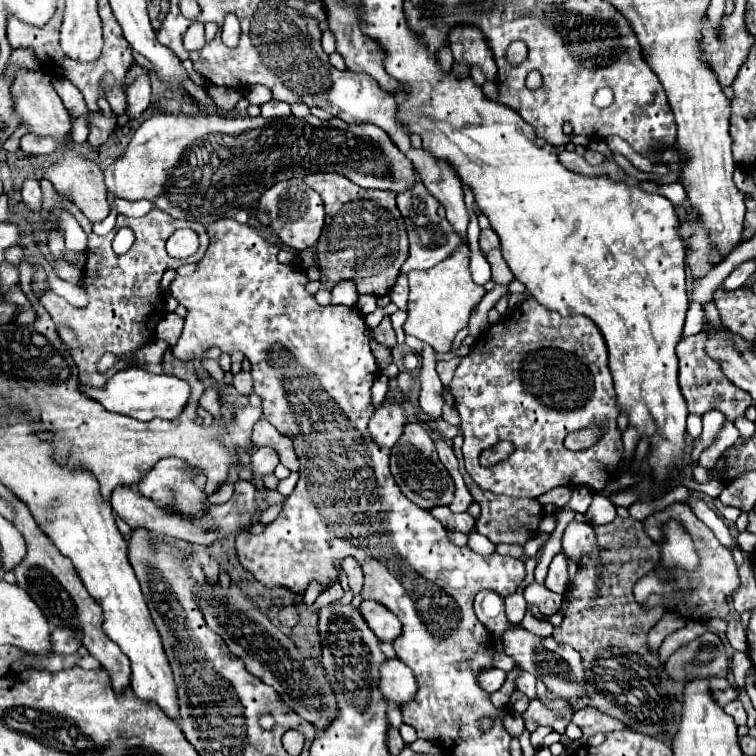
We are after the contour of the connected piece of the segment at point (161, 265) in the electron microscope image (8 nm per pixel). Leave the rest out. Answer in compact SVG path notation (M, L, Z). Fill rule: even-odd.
M152 208L142 218L118 216L116 226L110 234L106 234L106 236L90 234L88 236L88 262L86 262L86 272L84 272L84 278L80 284L88 292L90 304L86 308L74 308L64 298L52 294L52 290L46 290L40 294L40 304L50 312L52 320L56 324L68 324L80 340L80 348L70 350L70 354L78 366L78 372L80 372L80 382L90 384L90 386L104 386L106 380L110 376L114 376L118 370L132 366L124 356L150 344L154 340L154 330L156 330L158 322L166 314L164 312L164 296L158 290L162 274L170 268L178 268L182 264L200 262L206 248L208 248L208 234L200 222L176 220L158 208ZM122 226L130 228L134 232L136 240L126 254L118 256L112 250L112 240ZM178 228L192 228L200 236L198 252L186 260L170 258L164 248L166 240ZM106 352L112 352L118 358L118 362L116 362L116 366L112 366L104 374L100 374L96 370L96 364L98 364L100 356Z

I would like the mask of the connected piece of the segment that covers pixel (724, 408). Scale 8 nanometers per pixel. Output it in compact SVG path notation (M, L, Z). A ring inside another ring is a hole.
M704 332L696 334L696 336L688 336L682 338L676 346L676 354L680 360L680 390L684 394L684 400L688 404L690 412L696 414L704 414L708 410L720 410L730 422L734 422L736 418L744 416L746 408L754 404L754 400L748 396L748 392L736 388L720 370L720 364L716 360L712 360L706 352L704 352L704 344L706 344L706 336Z

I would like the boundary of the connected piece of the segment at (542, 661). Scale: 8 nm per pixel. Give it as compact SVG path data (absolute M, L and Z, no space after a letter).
M510 626L502 634L502 642L504 642L504 652L514 658L516 666L534 674L538 680L542 680L546 684L546 688L552 694L556 694L558 698L568 700L582 692L584 668L582 668L582 658L574 648L570 648L566 644L556 644L556 640L552 636L548 636L548 638L536 636L528 630L524 630L522 626Z

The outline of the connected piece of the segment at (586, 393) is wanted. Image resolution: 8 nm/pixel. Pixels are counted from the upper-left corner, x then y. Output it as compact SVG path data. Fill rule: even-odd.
M530 296L512 316L490 326L476 338L472 352L460 360L448 388L462 420L460 428L464 430L462 454L466 472L482 490L512 498L538 498L558 486L584 484L592 488L592 492L602 492L614 476L614 470L622 458L622 436L616 426L620 408L616 406L614 382L608 370L606 342L590 318L560 316ZM588 424L600 426L604 436L584 452L566 450L564 438L570 432L586 428ZM500 440L510 440L514 444L514 452L492 468L480 466L478 458L482 450L498 444Z

